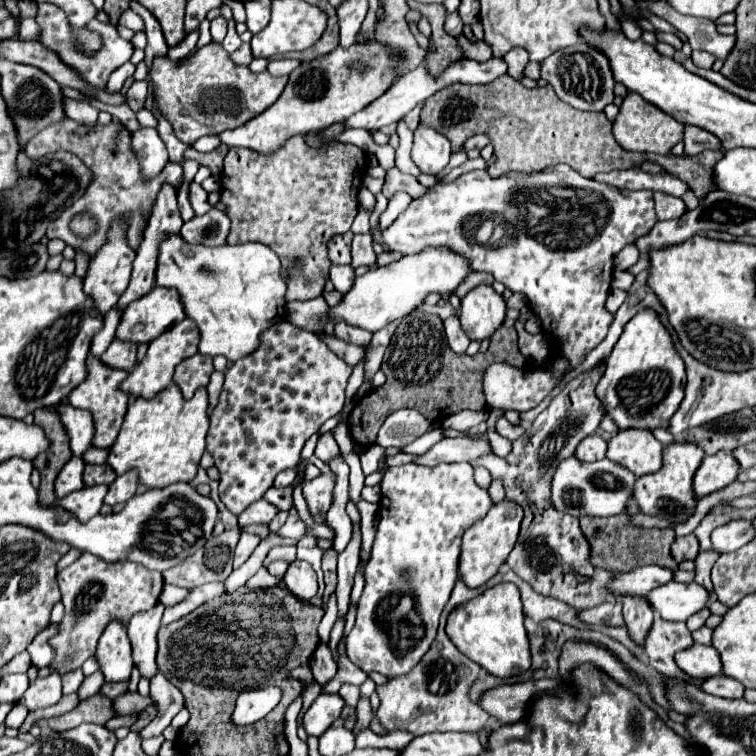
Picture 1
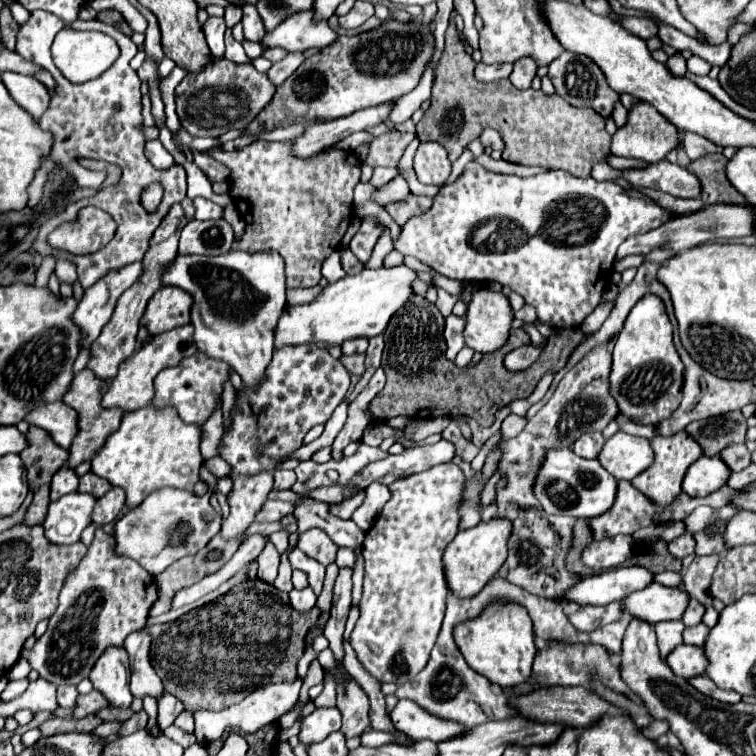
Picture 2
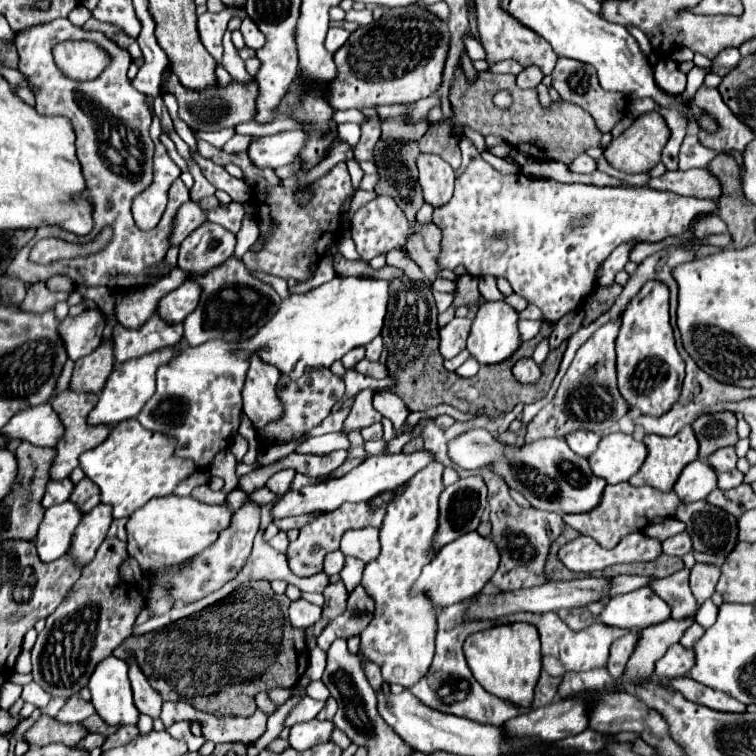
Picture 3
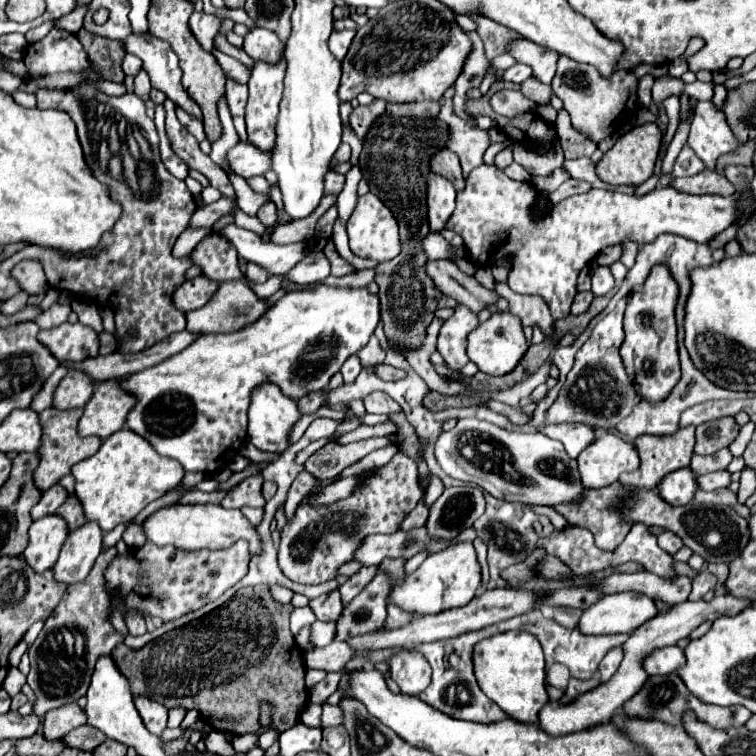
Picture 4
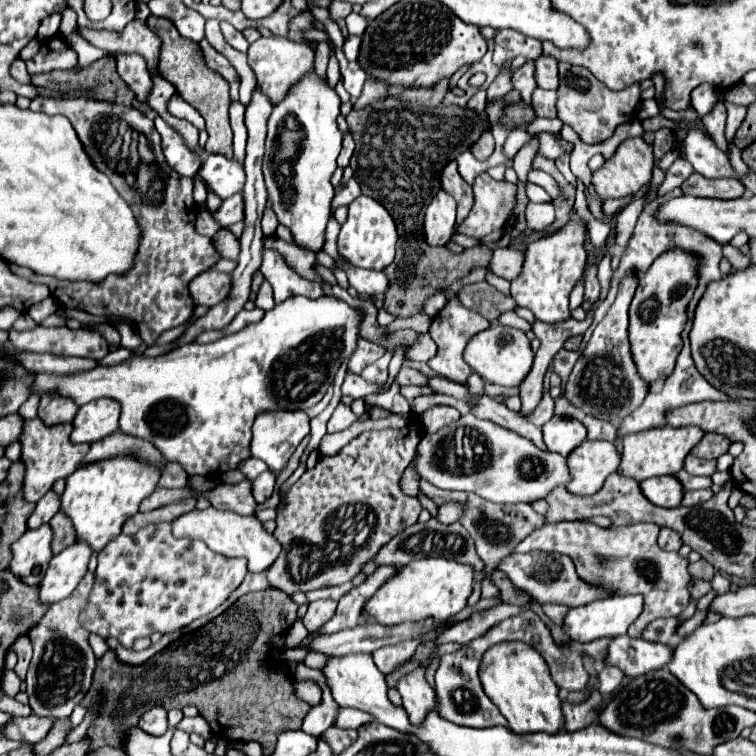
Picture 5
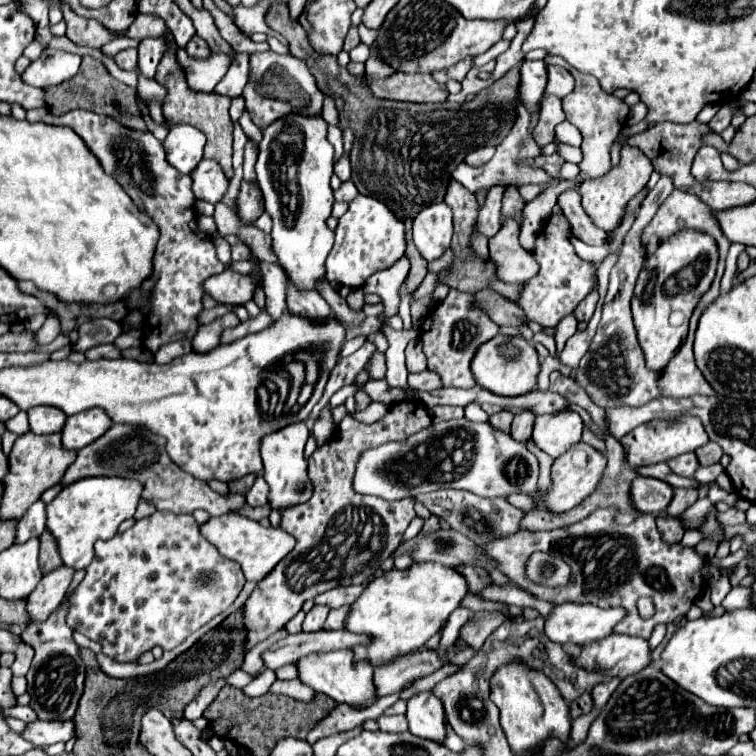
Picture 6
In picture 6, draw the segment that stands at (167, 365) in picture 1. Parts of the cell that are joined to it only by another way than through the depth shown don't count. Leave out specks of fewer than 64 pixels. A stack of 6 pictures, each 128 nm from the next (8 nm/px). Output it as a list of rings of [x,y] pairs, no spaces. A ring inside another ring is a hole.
[[[90,408],[88,412],[68,416],[62,428],[62,446],[66,450],[80,450],[98,440],[110,426],[112,420],[108,420],[102,408]]]

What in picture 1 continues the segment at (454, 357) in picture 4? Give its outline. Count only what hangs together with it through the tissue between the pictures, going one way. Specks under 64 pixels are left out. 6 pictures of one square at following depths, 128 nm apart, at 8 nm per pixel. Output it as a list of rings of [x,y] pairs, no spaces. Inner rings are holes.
[[[450,316],[444,320],[444,328],[446,328],[446,338],[448,338],[448,344],[454,352],[464,352],[470,344],[468,336],[464,336],[464,330],[460,328],[460,320],[458,316]]]

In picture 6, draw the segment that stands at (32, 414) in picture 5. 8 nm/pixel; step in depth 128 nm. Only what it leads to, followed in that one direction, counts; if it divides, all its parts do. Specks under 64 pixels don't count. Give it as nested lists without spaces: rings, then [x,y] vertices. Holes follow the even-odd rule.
[[[18,414],[18,416],[10,418],[10,420],[4,422],[4,424],[6,424],[6,430],[8,430],[8,432],[14,432],[14,434],[18,434],[18,436],[22,436],[22,434],[28,432],[28,418],[26,418],[26,414]]]

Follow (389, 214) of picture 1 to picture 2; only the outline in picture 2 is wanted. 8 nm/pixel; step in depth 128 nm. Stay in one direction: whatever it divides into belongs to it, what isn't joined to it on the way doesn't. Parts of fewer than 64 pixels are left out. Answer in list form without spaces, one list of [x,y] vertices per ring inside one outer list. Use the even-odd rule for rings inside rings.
[[[386,227],[386,230],[384,230],[382,236],[378,239],[370,259],[364,264],[364,267],[370,269],[382,267],[384,258],[391,250],[393,250],[393,248],[390,230]]]

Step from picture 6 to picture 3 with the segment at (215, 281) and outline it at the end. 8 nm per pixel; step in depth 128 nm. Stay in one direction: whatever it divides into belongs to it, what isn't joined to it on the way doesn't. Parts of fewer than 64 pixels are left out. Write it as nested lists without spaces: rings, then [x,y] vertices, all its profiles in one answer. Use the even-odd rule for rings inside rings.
[[[186,280],[180,288],[172,290],[158,302],[158,312],[168,322],[182,322],[190,312],[196,310],[200,300],[200,284]]]

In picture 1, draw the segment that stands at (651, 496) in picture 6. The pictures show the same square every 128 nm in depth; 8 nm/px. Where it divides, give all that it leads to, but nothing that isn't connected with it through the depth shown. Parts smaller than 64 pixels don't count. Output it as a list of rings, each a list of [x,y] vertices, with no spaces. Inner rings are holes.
[[[716,452],[712,456],[704,456],[696,476],[692,478],[692,488],[696,496],[706,496],[716,490],[726,488],[736,480],[740,466],[736,464],[730,452]]]

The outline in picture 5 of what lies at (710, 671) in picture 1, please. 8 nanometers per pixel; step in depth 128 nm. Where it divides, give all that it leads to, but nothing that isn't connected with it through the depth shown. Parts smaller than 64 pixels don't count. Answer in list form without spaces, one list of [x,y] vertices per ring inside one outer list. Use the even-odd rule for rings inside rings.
[[[628,634],[614,638],[608,644],[604,664],[620,668],[628,678],[636,678],[650,670],[664,668],[672,658],[672,648],[664,644],[630,638]]]

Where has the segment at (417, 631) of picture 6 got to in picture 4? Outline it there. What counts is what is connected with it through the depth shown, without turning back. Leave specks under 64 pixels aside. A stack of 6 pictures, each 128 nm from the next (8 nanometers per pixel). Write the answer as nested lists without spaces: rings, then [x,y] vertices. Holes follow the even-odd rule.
[[[460,542],[428,556],[412,574],[404,578],[404,582],[392,588],[388,604],[396,604],[404,612],[412,612],[418,616],[438,614],[442,610],[468,604],[476,596],[478,588],[480,588],[480,564],[476,560],[474,546],[472,542]]]

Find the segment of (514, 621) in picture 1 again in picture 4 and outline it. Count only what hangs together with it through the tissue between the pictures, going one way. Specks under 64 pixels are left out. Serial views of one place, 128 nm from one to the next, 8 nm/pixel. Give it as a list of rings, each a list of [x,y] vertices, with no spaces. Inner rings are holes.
[[[504,632],[486,638],[474,648],[474,672],[480,690],[508,716],[524,724],[538,724],[538,712],[548,704],[544,654],[540,642],[528,632]]]

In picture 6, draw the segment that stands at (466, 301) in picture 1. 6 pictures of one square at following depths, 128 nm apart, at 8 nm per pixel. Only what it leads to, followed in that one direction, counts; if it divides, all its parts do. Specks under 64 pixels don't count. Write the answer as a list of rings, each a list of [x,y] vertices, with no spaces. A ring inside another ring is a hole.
[[[498,334],[496,338],[488,340],[480,346],[472,360],[472,372],[476,382],[498,396],[522,396],[532,390],[536,390],[536,378],[540,372],[540,360],[530,342],[526,342],[522,336],[504,336]]]

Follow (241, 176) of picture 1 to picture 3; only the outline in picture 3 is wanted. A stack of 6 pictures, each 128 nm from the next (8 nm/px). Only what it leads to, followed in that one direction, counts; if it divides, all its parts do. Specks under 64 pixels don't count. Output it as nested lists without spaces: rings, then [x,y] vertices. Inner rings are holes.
[[[200,140],[200,154],[206,156],[208,160],[212,160],[214,164],[230,164],[232,162],[244,170],[244,174],[246,174],[244,182],[254,192],[252,198],[256,202],[256,220],[260,222],[262,234],[268,232],[272,220],[278,220],[278,228],[272,234],[272,238],[266,242],[266,246],[258,254],[254,254],[250,250],[244,254],[246,268],[248,270],[262,270],[262,272],[268,272],[272,276],[280,276],[284,280],[288,280],[288,278],[296,278],[296,280],[312,278],[308,268],[310,268],[310,264],[318,262],[320,256],[324,254],[324,250],[328,248],[328,244],[338,238],[338,234],[340,234],[340,224],[338,224],[340,206],[352,194],[352,182],[350,182],[350,174],[348,174],[346,164],[342,162],[342,164],[334,166],[326,176],[322,176],[314,184],[314,196],[306,206],[296,206],[294,192],[286,190],[278,184],[274,170],[252,166],[246,152],[234,154],[234,160],[226,160],[226,154],[222,150]],[[332,222],[334,222],[334,230],[332,230]]]

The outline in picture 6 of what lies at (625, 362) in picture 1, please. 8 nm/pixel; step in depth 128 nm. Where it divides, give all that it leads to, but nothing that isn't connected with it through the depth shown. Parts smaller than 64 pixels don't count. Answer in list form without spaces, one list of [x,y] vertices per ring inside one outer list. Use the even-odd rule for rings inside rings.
[[[680,230],[668,240],[662,240],[658,250],[648,256],[632,298],[634,326],[638,330],[638,340],[646,356],[646,366],[650,370],[662,372],[670,358],[676,354],[684,336],[688,334],[688,320],[694,312],[694,306],[700,302],[700,296],[710,288],[718,266],[718,246],[716,240],[698,230]],[[672,310],[684,312],[684,322],[672,326],[668,322]]]

